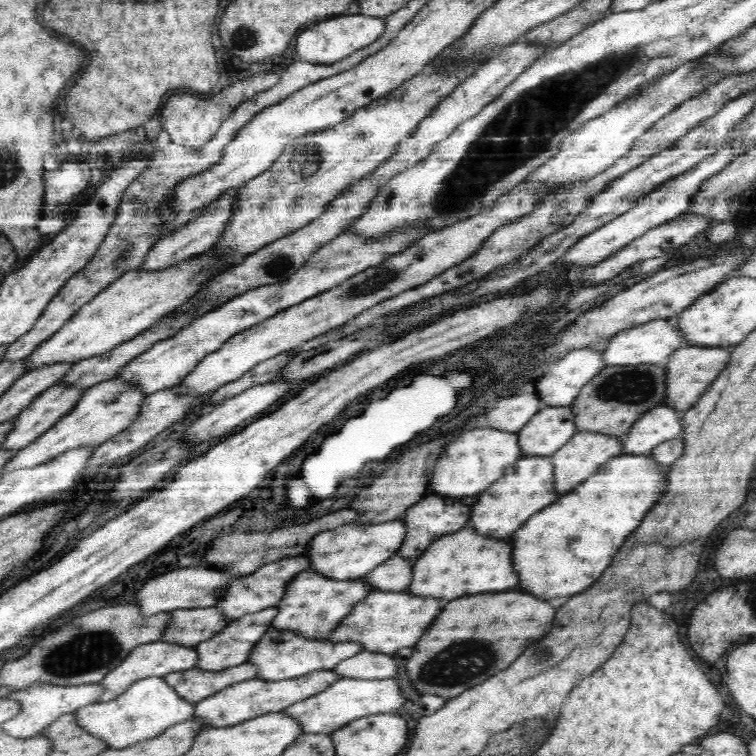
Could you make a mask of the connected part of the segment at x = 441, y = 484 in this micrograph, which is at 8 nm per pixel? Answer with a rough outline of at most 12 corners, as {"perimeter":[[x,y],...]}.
{"perimeter":[[487,426],[448,442],[430,490],[473,496],[521,454],[518,435]]}

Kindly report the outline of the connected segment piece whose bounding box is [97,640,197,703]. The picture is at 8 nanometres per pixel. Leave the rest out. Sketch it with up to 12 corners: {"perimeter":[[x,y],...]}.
{"perimeter":[[138,645],[101,680],[97,702],[133,682],[197,666],[192,647]]}

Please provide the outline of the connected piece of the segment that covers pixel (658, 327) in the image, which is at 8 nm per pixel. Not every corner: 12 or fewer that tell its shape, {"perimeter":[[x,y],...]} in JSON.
{"perimeter":[[654,320],[614,333],[601,360],[610,366],[665,366],[682,342]]}

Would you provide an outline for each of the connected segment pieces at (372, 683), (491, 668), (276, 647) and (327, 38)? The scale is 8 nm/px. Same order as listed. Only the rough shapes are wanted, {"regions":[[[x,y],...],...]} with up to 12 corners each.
{"regions":[[[342,677],[282,713],[331,734],[406,701],[396,678]],[[522,592],[452,600],[414,646],[421,695],[510,666],[554,608]],[[270,627],[247,662],[260,680],[331,670],[354,644]],[[330,17],[296,38],[300,61],[334,64],[374,42],[382,17]]]}

